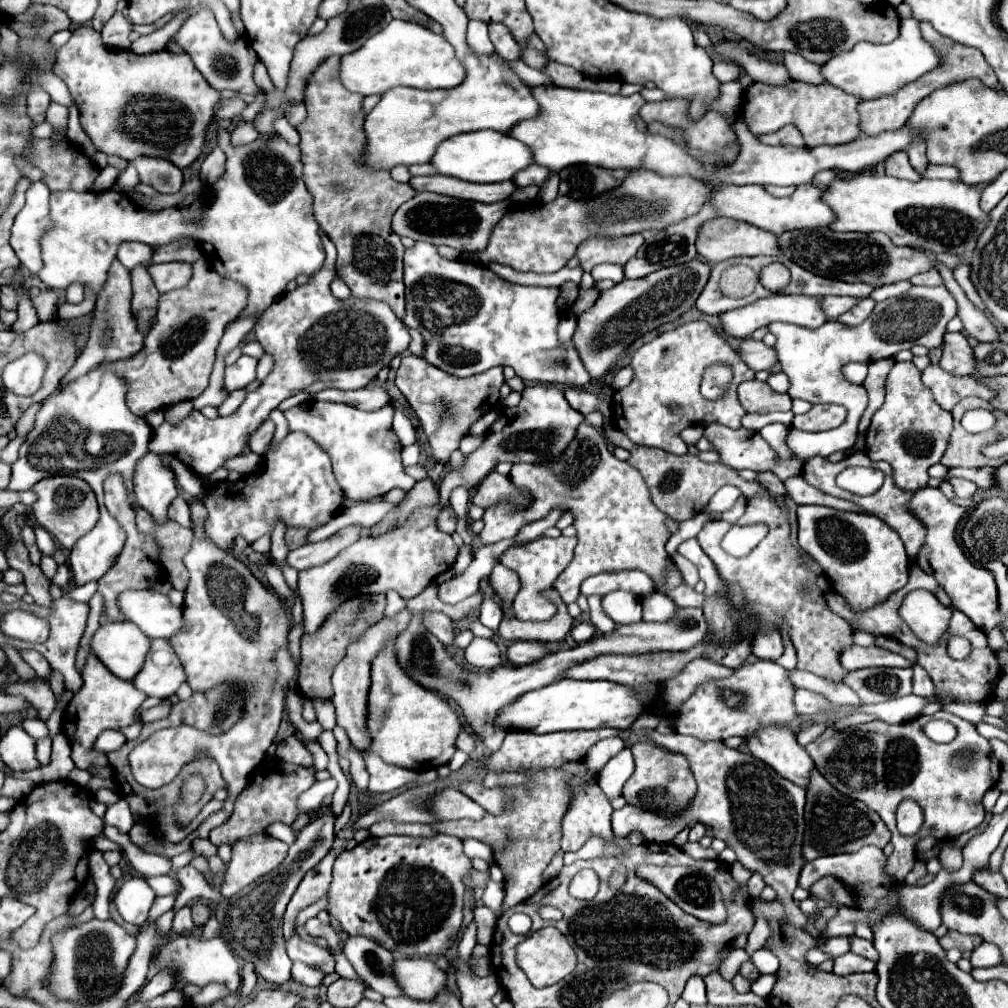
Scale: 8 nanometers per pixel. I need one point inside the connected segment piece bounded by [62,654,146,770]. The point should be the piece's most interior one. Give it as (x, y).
(105, 701)

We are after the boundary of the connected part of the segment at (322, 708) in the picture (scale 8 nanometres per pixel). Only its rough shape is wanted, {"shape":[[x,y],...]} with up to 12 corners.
{"shape":[[329,699],[313,700],[317,721],[324,730],[337,725]]}

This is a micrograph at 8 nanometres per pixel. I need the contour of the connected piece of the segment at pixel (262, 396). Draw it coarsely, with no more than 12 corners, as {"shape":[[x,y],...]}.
{"shape":[[337,250],[254,328],[272,372],[228,418],[194,410],[150,452],[200,478],[282,400],[364,388],[410,334],[388,304],[336,300]]}

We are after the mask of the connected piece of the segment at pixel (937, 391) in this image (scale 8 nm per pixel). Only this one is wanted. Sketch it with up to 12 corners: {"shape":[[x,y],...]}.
{"shape":[[936,364],[924,370],[924,384],[944,410],[962,398],[990,400],[994,392],[974,378],[948,376]]}

